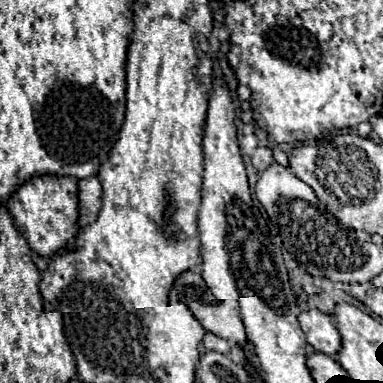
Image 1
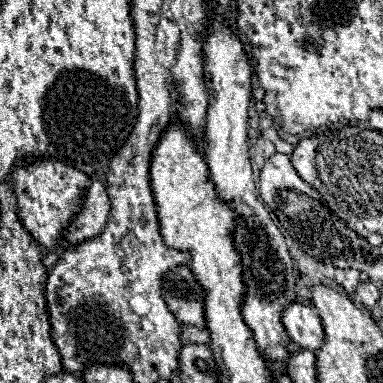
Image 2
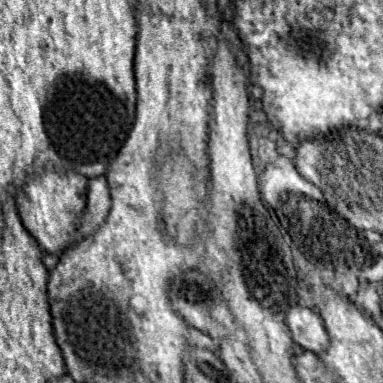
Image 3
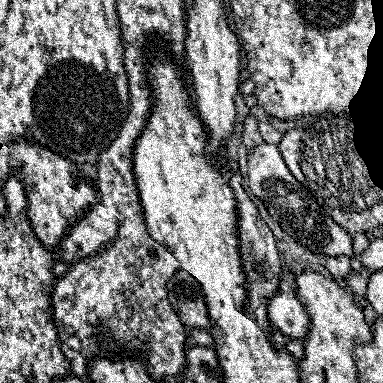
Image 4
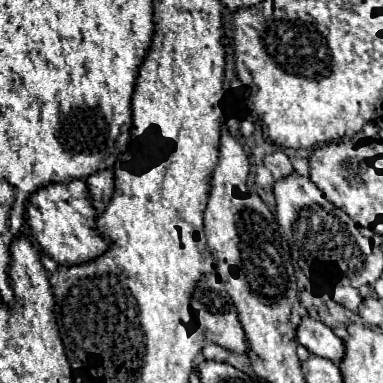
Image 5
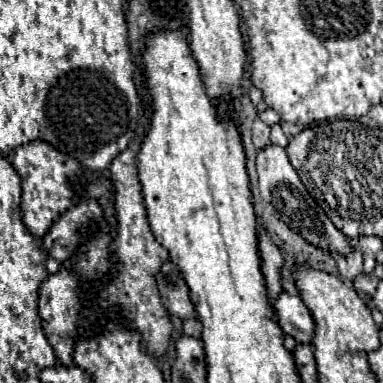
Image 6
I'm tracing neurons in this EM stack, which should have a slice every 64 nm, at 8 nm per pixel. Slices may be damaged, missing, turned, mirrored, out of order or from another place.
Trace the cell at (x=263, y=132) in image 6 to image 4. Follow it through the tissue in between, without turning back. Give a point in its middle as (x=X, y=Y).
(x=252, y=138)

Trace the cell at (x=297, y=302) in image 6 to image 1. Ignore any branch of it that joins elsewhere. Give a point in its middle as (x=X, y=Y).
(x=320, y=330)

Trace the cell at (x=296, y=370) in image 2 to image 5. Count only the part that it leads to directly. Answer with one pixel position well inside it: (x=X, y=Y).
(x=325, y=380)

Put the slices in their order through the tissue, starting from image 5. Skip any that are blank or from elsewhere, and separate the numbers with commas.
5, 1, 3, 2, 4, 6

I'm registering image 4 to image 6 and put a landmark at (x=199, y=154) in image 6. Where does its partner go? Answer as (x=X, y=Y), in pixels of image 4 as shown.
(x=189, y=147)

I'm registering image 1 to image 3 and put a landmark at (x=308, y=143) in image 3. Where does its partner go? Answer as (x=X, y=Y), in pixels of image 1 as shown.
(x=299, y=144)

